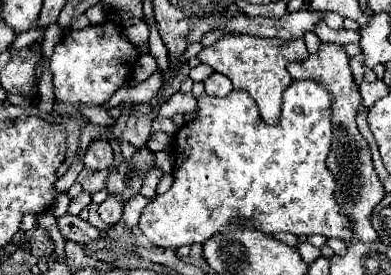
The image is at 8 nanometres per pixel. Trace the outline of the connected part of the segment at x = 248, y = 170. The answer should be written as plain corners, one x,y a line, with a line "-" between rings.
300,79
300,81
292,81
288,85
288,89
282,93
282,115
280,115
280,123
276,125
268,125
260,113
258,113
258,105
256,101
252,101
252,97
248,95
248,91
244,93
242,89
234,89
230,95
226,97
210,97
210,95
200,95
198,99
198,111
196,111
196,119
184,123
180,127
180,131
172,137
172,155
174,155
174,183
172,187
164,193
164,195
156,195
144,209
142,209
142,217
140,217
140,225
138,229
152,241
154,247
160,247
160,249
178,249
182,245
204,245
208,239
212,239
214,235
222,233
222,231
230,231
232,227
232,221
240,219
244,221
246,227
252,227
254,231
260,231
260,233
266,233
266,235
276,235
276,233
292,233
292,235
324,235
324,237
334,237
334,239
340,239
340,241
350,241
352,235
354,235
354,221
350,217
346,217
336,201
336,195
334,195
334,187
336,187
336,177
330,173
330,169
326,167
326,157
328,153
332,151
332,123
330,123
330,117
332,117
332,95
326,91
326,87
320,83
320,81
314,81
314,79

